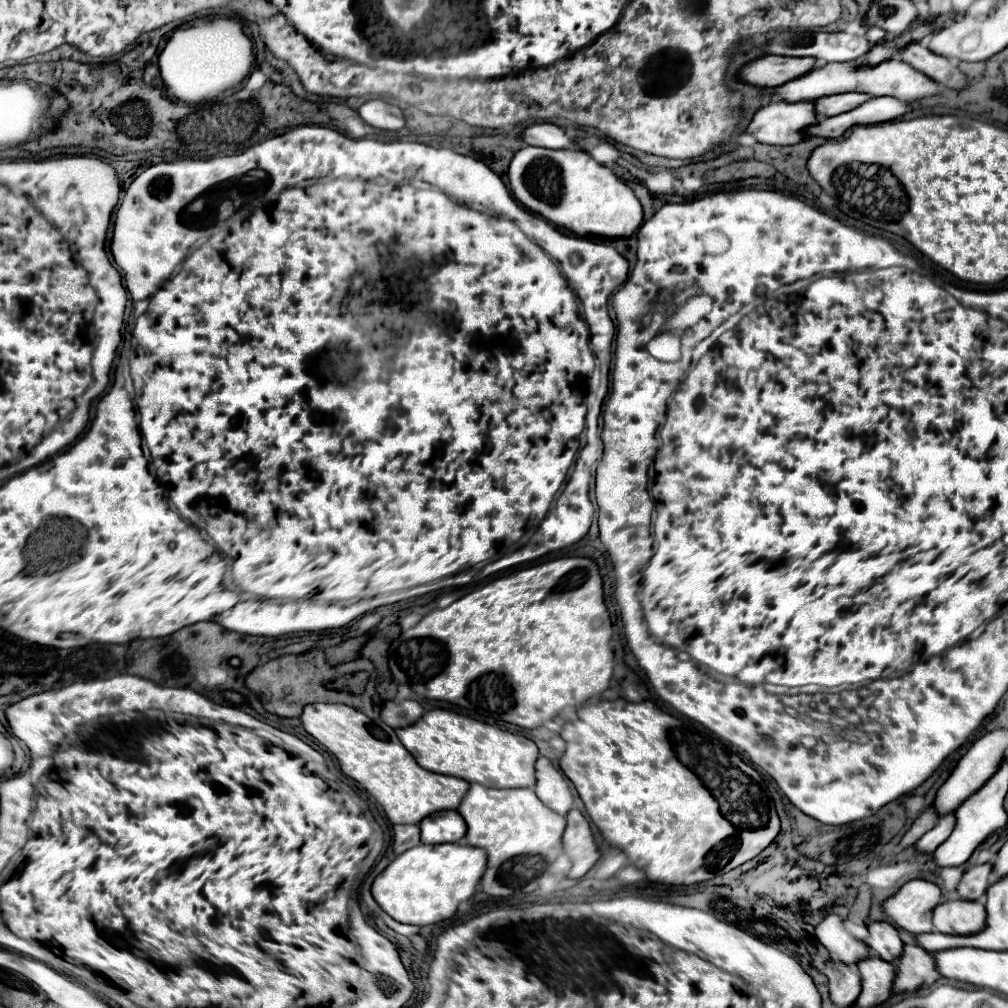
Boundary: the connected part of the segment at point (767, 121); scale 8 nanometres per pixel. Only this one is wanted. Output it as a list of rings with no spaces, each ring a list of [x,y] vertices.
[[[770,102],[754,114],[746,132],[762,144],[790,146],[802,142],[800,132],[812,124],[816,124],[812,102]]]

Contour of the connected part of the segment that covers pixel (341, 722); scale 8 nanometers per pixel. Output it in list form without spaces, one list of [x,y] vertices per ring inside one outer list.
[[[308,704],[300,716],[300,722],[310,736],[314,736],[338,758],[340,770],[348,778],[360,782],[376,798],[392,824],[418,824],[428,814],[456,810],[470,786],[460,778],[428,772],[418,766],[390,726],[380,720],[374,722],[352,706]]]

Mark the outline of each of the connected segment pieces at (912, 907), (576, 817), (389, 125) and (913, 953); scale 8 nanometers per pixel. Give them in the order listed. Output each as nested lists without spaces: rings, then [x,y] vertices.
[[[910,880],[894,896],[882,902],[882,910],[894,926],[912,934],[924,934],[934,932],[932,910],[938,902],[940,888],[936,884],[926,880]]]
[[[572,808],[566,816],[568,824],[562,834],[562,850],[570,858],[572,868],[568,878],[582,878],[598,860],[598,848],[592,838],[592,830],[588,820],[580,814],[580,810]]]
[[[380,98],[376,100],[368,100],[358,108],[360,116],[374,128],[380,130],[400,130],[404,126],[404,116],[402,110],[394,104],[388,104]]]
[[[908,944],[896,966],[896,978],[892,984],[892,994],[900,992],[916,992],[918,988],[932,986],[940,974],[934,968],[934,958],[930,952]]]

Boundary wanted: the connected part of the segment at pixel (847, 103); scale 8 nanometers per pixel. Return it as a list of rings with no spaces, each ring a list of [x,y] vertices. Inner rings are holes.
[[[860,92],[824,96],[824,98],[816,100],[816,114],[820,114],[820,120],[828,118],[828,116],[836,116],[836,114],[848,112],[848,110],[864,104],[868,98],[870,98],[868,94],[860,94]]]

